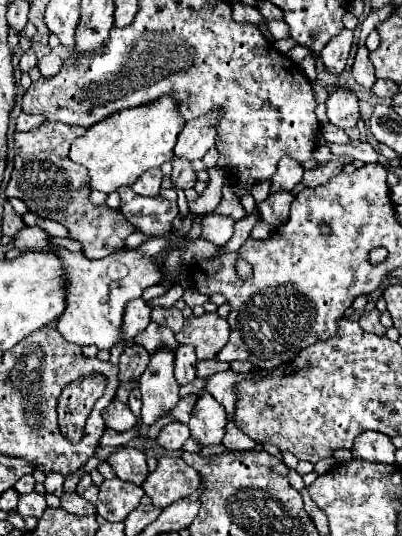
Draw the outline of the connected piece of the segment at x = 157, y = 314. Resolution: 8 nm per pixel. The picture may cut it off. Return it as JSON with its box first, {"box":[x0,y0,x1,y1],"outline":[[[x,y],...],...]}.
{"box":[151,306,183,332],"outline":[[[175,306],[173,308],[155,308],[151,312],[151,320],[157,322],[159,326],[167,326],[171,328],[173,332],[179,332],[183,328],[183,314],[181,310],[177,310]]]}

